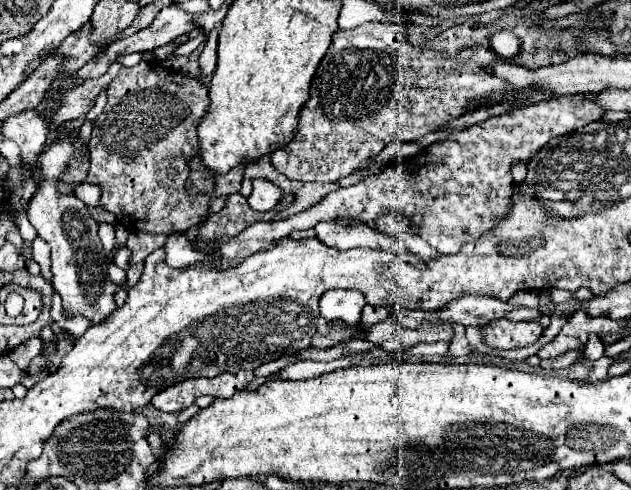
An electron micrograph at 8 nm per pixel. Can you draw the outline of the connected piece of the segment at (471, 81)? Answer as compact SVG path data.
M365 22L351 30L337 30L313 78L311 98L301 110L299 132L293 142L273 152L271 164L293 180L337 182L339 178L355 172L371 156L377 156L393 140L411 142L439 126L447 126L449 120L455 120L469 110L469 100L489 96L501 100L505 86L507 84L503 80L471 62L457 62L435 50L411 46L405 38L401 42L397 24Z

